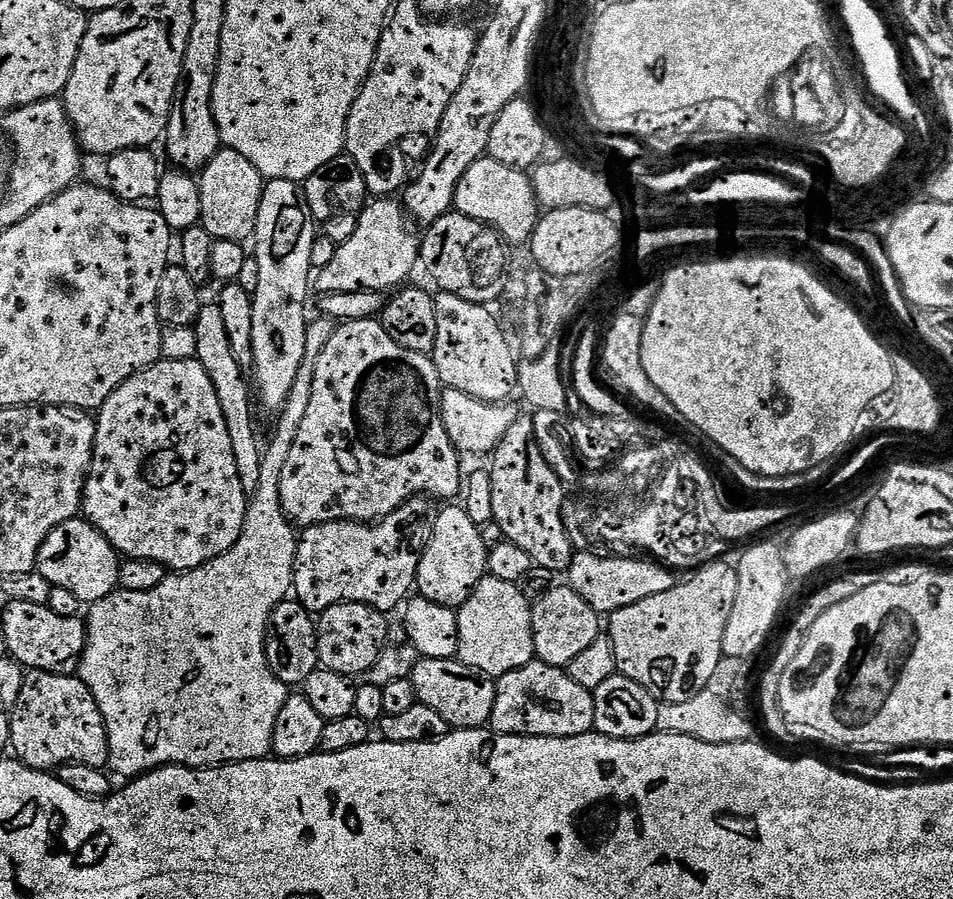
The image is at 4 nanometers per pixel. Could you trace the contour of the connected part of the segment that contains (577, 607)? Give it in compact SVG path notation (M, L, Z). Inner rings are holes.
M552 588L540 601L532 604L532 650L541 664L567 669L568 664L601 634L601 613L590 607L573 588Z

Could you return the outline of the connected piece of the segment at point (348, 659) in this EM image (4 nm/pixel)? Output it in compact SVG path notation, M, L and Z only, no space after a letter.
M368 604L330 606L319 613L316 625L321 665L343 676L359 677L366 670L370 670L370 666L374 666L378 654L384 649L389 623L389 617L385 613Z

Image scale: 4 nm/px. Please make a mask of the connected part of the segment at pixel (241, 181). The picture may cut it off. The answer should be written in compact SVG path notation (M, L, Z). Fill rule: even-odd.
M221 147L214 158L199 173L202 194L200 224L210 233L213 240L239 240L248 242L255 237L258 222L258 206L262 202L266 183L260 171L242 154L232 148Z

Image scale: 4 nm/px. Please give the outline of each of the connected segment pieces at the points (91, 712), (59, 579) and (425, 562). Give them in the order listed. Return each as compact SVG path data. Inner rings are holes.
M29 671L22 682L22 694L10 712L10 748L15 759L37 772L52 772L64 764L85 764L108 768L108 731L98 710L94 694L81 682L79 675L59 676L53 672Z
M83 518L62 522L42 542L36 559L38 576L45 580L45 585L70 590L81 605L97 604L102 598L117 591L120 583L120 565L122 557L110 541L93 524Z
M444 506L432 524L432 537L424 544L416 575L419 595L447 608L459 609L470 598L478 582L488 572L488 549L482 540L481 525L470 522L462 506Z

